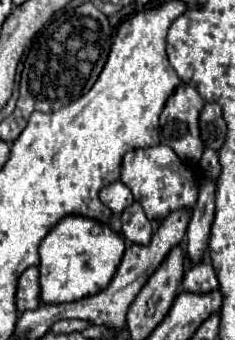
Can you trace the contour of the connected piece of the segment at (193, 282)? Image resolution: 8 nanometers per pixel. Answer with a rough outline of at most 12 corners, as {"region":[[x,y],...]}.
{"region":[[205,263],[191,267],[183,277],[189,293],[219,289],[213,267]]}

